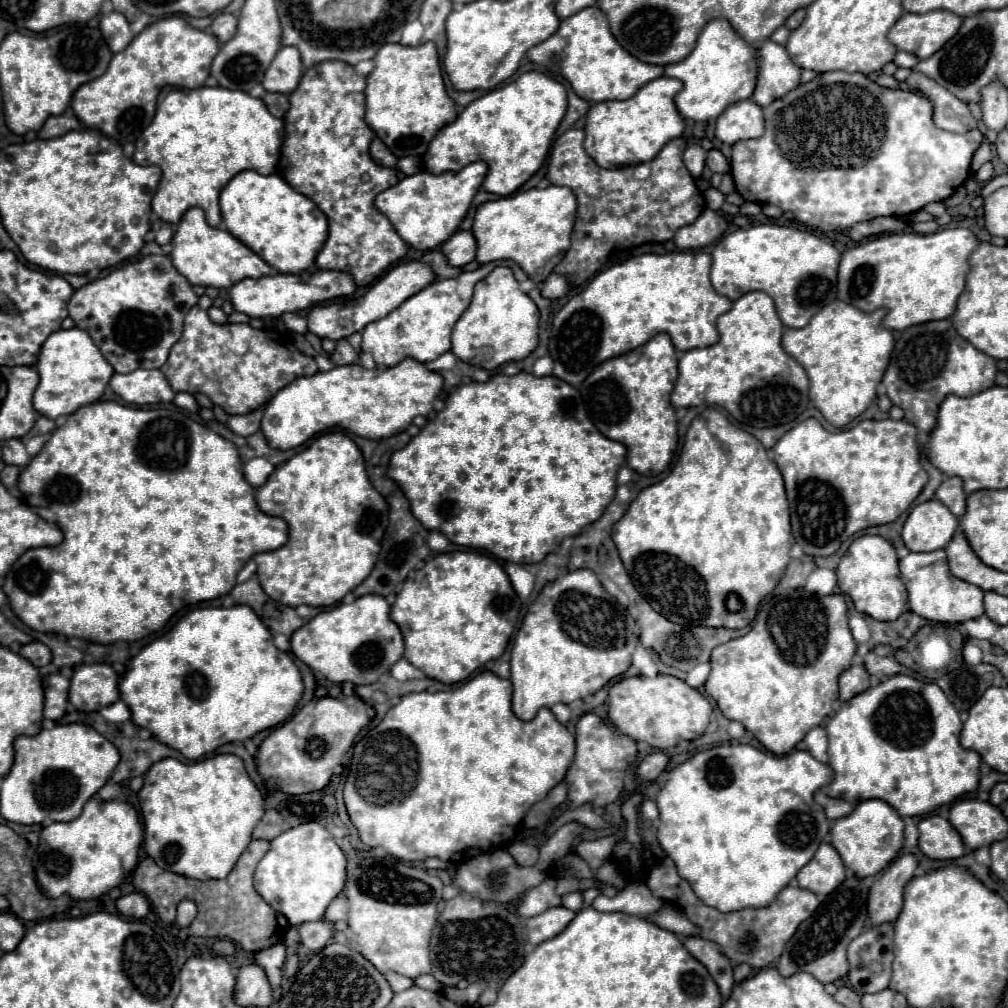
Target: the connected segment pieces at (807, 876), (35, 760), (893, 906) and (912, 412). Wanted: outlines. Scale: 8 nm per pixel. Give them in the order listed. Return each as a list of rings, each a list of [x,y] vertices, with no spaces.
[[[821,843],[815,857],[797,873],[797,883],[817,895],[829,895],[845,881],[845,867],[839,853],[829,845]]]
[[[55,725],[37,735],[15,739],[15,763],[3,777],[1,815],[11,823],[71,821],[79,817],[87,799],[103,787],[119,763],[119,751],[89,725]]]
[[[905,853],[897,857],[871,887],[867,899],[867,911],[871,925],[881,925],[885,921],[895,921],[903,907],[903,889],[917,869],[917,857]]]
[[[941,319],[909,327],[899,335],[891,363],[883,375],[883,385],[891,403],[903,409],[903,421],[923,433],[931,433],[937,425],[937,411],[945,395],[969,397],[981,393],[995,385],[995,377],[997,361],[959,337],[951,319]]]

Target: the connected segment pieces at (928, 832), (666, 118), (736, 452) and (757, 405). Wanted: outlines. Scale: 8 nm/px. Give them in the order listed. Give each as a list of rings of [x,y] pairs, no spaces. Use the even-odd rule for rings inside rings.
[[[939,815],[921,819],[919,849],[931,859],[957,859],[967,853],[967,847],[959,833],[955,833],[955,827]]]
[[[659,77],[641,87],[631,99],[601,101],[591,105],[585,117],[585,151],[605,169],[651,161],[665,143],[683,135],[685,119],[675,107],[675,95],[683,89],[679,79]]]
[[[705,409],[701,415],[697,415],[685,435],[685,443],[683,443],[683,449],[681,449],[681,455],[675,463],[675,467],[671,469],[671,473],[651,485],[651,487],[645,487],[637,499],[629,505],[627,513],[623,515],[621,521],[615,523],[613,527],[613,541],[619,549],[619,555],[623,553],[623,565],[627,569],[627,573],[631,575],[631,581],[633,585],[637,587],[637,591],[649,601],[649,605],[661,613],[663,617],[667,617],[669,621],[673,623],[681,623],[681,625],[691,625],[691,627],[699,627],[699,625],[705,625],[705,627],[727,627],[727,629],[743,629],[747,627],[755,615],[757,615],[757,609],[759,609],[759,603],[763,601],[765,595],[769,595],[775,585],[779,583],[781,575],[785,573],[785,567],[789,563],[789,547],[791,547],[791,523],[789,523],[789,507],[787,507],[787,497],[785,497],[785,487],[783,487],[783,477],[781,477],[781,471],[777,469],[777,465],[773,463],[773,459],[769,457],[767,449],[747,431],[743,429],[737,429],[733,423],[727,421],[727,417],[723,413],[719,413],[717,409]],[[729,595],[737,595],[739,601],[743,603],[743,607],[739,611],[729,611],[727,609],[727,597]]]
[[[751,291],[739,297],[733,307],[717,319],[719,341],[705,349],[685,351],[679,361],[679,379],[671,393],[673,407],[697,407],[697,405],[719,405],[731,413],[733,419],[751,427],[773,427],[783,425],[799,417],[809,405],[809,379],[791,355],[781,347],[783,323],[777,317],[775,303],[767,293]]]

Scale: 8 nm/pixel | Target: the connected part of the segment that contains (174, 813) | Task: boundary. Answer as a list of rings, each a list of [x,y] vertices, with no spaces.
[[[213,755],[193,763],[157,761],[139,791],[145,821],[145,851],[159,867],[193,879],[225,879],[263,817],[263,795],[249,779],[241,757]]]

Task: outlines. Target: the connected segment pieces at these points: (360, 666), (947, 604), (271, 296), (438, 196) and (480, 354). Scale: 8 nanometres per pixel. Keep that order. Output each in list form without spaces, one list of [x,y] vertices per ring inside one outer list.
[[[363,595],[353,603],[339,603],[329,611],[321,611],[303,627],[299,627],[291,637],[291,651],[307,663],[313,671],[323,673],[333,683],[351,681],[355,685],[375,683],[383,673],[387,673],[397,659],[403,657],[403,635],[399,627],[389,619],[389,603],[381,595]]]
[[[931,551],[931,553],[909,553],[899,561],[901,579],[909,591],[909,605],[911,611],[935,621],[935,623],[965,623],[969,619],[981,617],[983,611],[983,591],[977,585],[971,585],[963,579],[953,579],[945,551]]]
[[[317,271],[311,277],[273,273],[267,277],[259,277],[259,279],[237,281],[229,289],[229,299],[231,299],[231,305],[235,311],[241,311],[249,317],[261,317],[263,319],[263,317],[281,317],[283,313],[301,311],[301,309],[307,309],[307,307],[321,303],[321,301],[353,295],[355,289],[357,287],[355,287],[353,277],[345,271]]]
[[[475,161],[461,171],[447,171],[441,175],[419,171],[415,175],[405,177],[391,189],[379,193],[375,197],[375,207],[389,217],[389,221],[395,225],[397,233],[405,243],[415,249],[429,251],[439,247],[459,229],[485,175],[487,163],[483,161]]]
[[[495,267],[475,285],[469,309],[459,317],[453,329],[453,353],[471,365],[495,369],[507,361],[525,359],[539,341],[539,309],[533,299],[519,289],[509,267]]]

